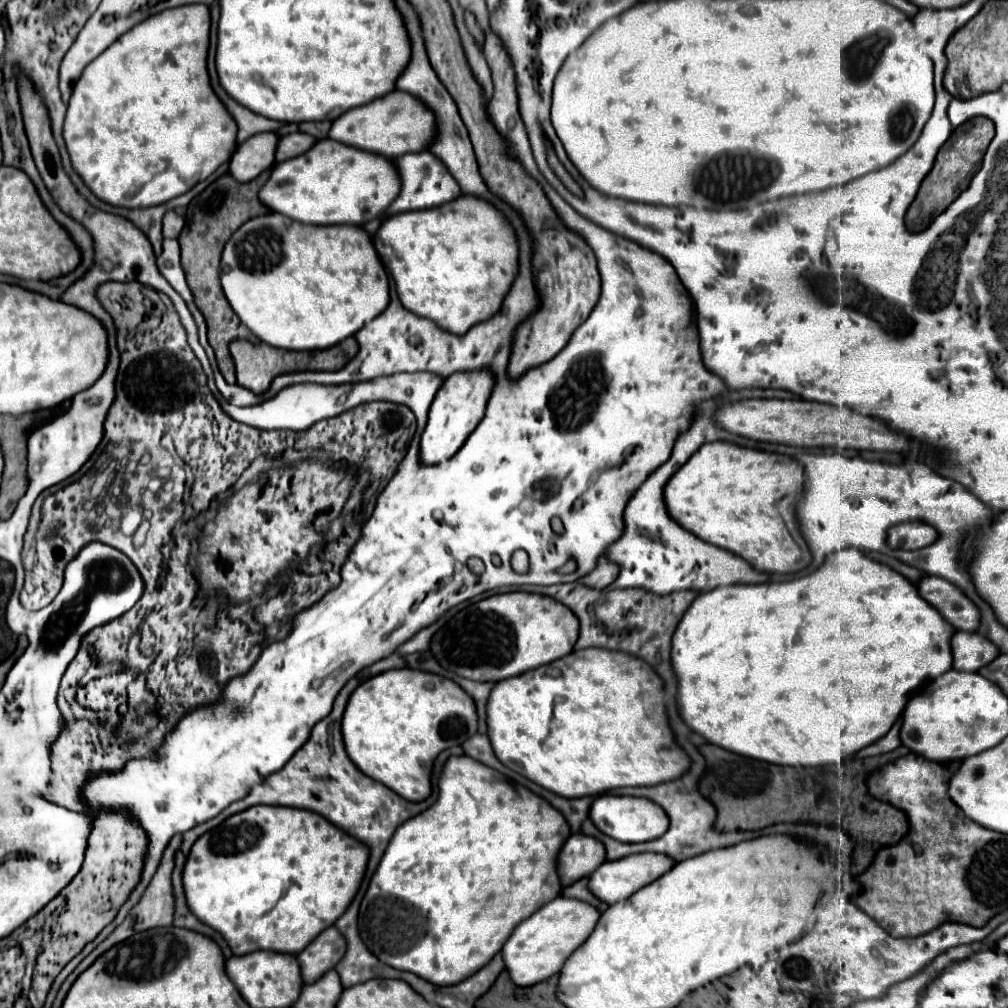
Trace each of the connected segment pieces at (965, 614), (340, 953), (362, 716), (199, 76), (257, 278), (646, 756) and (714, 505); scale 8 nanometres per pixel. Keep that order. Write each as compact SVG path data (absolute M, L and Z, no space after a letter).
M922 577L918 583L918 593L924 601L928 601L934 609L940 611L940 615L954 627L960 631L976 631L978 621L980 621L980 613L976 609L976 605L958 589L952 587L952 583L948 583L946 579L938 579L938 577Z
M336 927L324 929L302 953L296 955L304 983L314 983L344 957L346 941Z
M408 667L380 673L358 685L342 715L342 739L350 761L406 801L424 801L430 795L430 767L436 755L464 743L476 727L474 703L454 681Z
M178 7L176 11L162 11L160 15L152 15L144 23L132 27L132 31L128 31L128 35L122 35L116 43L112 43L112 47L108 47L108 51L104 51L104 55L96 57L96 63L90 63L82 71L80 79L76 81L76 87L72 89L72 97L68 101L62 135L66 141L66 149L68 149L74 171L82 177L84 185L98 199L102 199L110 205L128 207L128 209L160 205L160 203L166 203L186 191L190 191L196 183L210 177L224 161L228 161L232 157L232 151L236 149L236 123L226 113L226 107L222 105L222 101L214 95L214 91L210 87L210 77L208 77L208 69L206 69L206 55L208 55L208 41L210 41L208 33L210 33L208 7Z
M280 213L254 217L234 231L222 253L220 285L232 311L260 341L288 351L334 347L378 317L390 301L388 275L362 227L302 225Z
M596 647L584 649L584 651L572 651L568 657L560 659L560 661L540 665L540 667L536 667L536 669L524 673L524 675L496 683L490 697L488 697L488 705L486 705L486 725L488 725L488 739L490 739L490 745L492 745L492 751L500 759L502 765L506 765L508 769L530 779L532 783L536 783L536 785L540 785L540 787L556 793L556 795L562 795L562 797L586 797L586 795L596 797L596 795L602 795L604 791L618 789L618 787L658 785L658 783L672 781L672 779L680 777L690 767L690 759L676 745L674 735L668 727L666 709L664 709L664 701L662 701L662 681L660 681L660 677L642 659L624 655L620 651L604 651L604 649L596 649Z
M716 441L702 445L666 483L664 501L670 517L698 539L748 561L754 569L764 573L796 573L808 567L810 551L798 531L794 517L794 501L800 493L802 467L788 455L766 453Z

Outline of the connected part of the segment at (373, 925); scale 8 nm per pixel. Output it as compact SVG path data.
M450 757L442 769L442 775L438 779L438 799L436 803L422 811L420 815L404 821L396 833L392 835L382 861L376 869L376 873L370 879L368 891L360 903L360 915L358 915L358 931L362 941L366 943L366 947L386 965L400 969L400 971L410 971L414 975L420 975L422 979L426 979L432 985L456 985L460 981L464 981L468 975L474 975L480 967L484 967L484 963L488 963L488 959L492 959L492 955L496 955L500 951L500 947L504 945L504 939L508 939L508 931L512 931L512 927L516 927L516 923L524 917L528 917L532 911L540 909L546 899L556 899L556 895L560 895L560 881L556 875L556 855L562 847L562 843L570 837L570 827L566 823L566 819L554 809L550 807L542 797L534 795L532 791L528 791L522 785L514 785L510 783L504 775L500 775L498 771L466 757Z

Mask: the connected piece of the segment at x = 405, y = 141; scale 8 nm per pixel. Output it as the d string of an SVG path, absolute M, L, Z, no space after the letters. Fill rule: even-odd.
M392 91L380 99L374 99L372 103L354 107L340 115L328 133L330 139L364 149L370 153L378 153L384 157L404 155L408 151L422 151L428 147L428 139L432 139L432 113L424 111L412 95L404 95L402 91Z

